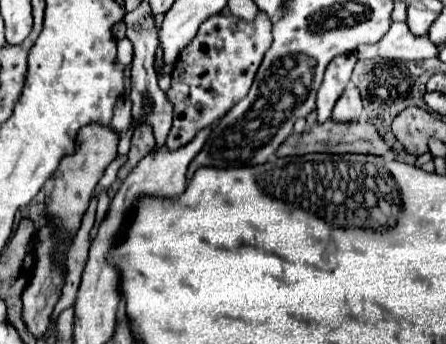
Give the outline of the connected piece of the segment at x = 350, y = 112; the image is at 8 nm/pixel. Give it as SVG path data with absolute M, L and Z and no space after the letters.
M347 87L333 107L335 121L359 121L363 117L361 91L357 87Z

